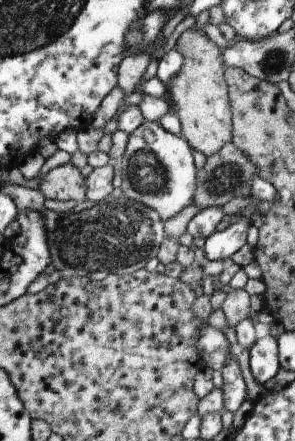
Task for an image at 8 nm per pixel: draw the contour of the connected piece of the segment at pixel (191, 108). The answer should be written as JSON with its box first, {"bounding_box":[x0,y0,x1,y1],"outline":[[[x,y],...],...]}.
{"bounding_box":[170,29,233,158],"outline":[[[187,29],[179,37],[176,48],[184,55],[184,67],[178,71],[176,79],[170,87],[171,104],[182,125],[182,137],[191,145],[194,151],[200,151],[206,158],[219,154],[224,147],[233,141],[233,109],[231,107],[231,93],[228,91],[226,63],[224,50],[206,35],[204,29]]]}

